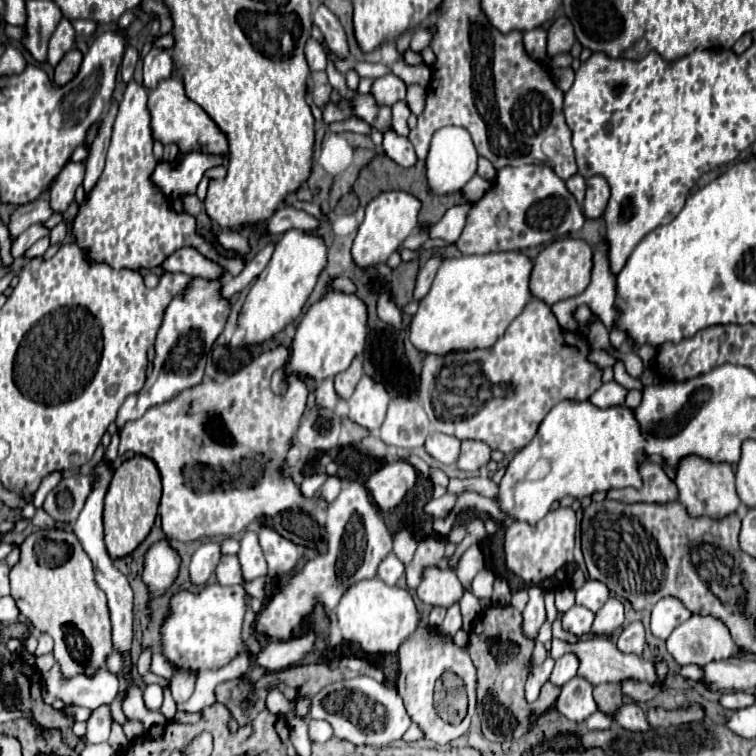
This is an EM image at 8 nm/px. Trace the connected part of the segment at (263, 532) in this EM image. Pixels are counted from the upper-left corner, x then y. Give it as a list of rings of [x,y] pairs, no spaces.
[[[260,527],[258,531],[260,547],[264,549],[268,567],[267,575],[271,578],[290,573],[298,563],[298,547],[284,539],[272,527]]]

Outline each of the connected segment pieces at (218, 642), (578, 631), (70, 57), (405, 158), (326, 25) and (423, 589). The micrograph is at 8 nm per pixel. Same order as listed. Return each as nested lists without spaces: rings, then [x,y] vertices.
[[[216,583],[200,589],[180,591],[172,597],[170,615],[162,625],[162,653],[182,669],[220,669],[240,653],[248,651],[248,645],[240,637],[244,613],[244,585],[222,587]]]
[[[574,605],[562,615],[562,627],[572,635],[584,635],[592,627],[592,617],[594,617],[592,611]]]
[[[70,49],[54,69],[56,85],[66,85],[78,73],[80,61],[82,61],[82,53],[78,49]]]
[[[394,131],[384,133],[382,147],[384,147],[384,153],[402,167],[412,167],[416,163],[416,153],[414,153],[412,143],[406,137],[396,135]]]
[[[318,5],[318,9],[314,11],[314,25],[318,25],[318,29],[322,31],[328,47],[340,55],[340,57],[348,57],[348,45],[346,45],[346,35],[344,29],[340,25],[340,21],[336,19],[336,15],[326,7],[326,5]]]
[[[430,567],[424,571],[422,583],[416,589],[416,593],[422,603],[432,605],[432,607],[440,605],[440,607],[448,609],[462,599],[464,589],[462,589],[454,571]]]

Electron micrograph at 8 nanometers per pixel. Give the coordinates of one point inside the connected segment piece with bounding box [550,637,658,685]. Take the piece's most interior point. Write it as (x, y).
(600, 662)

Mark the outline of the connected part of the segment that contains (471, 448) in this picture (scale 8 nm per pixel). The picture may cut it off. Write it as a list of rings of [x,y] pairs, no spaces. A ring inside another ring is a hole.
[[[462,441],[456,467],[460,471],[476,471],[490,461],[490,449],[482,441]]]

